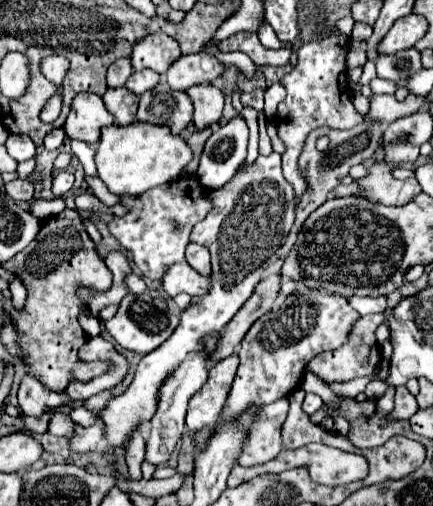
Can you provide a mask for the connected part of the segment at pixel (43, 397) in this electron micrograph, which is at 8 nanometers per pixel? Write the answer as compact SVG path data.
M28 374L24 376L24 380L20 382L20 388L18 388L18 404L26 416L30 416L30 414L42 416L44 406L54 408L68 400L70 398L64 392L50 392L36 378L32 378Z

